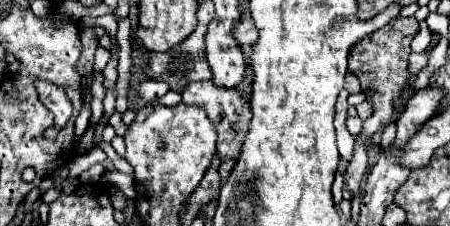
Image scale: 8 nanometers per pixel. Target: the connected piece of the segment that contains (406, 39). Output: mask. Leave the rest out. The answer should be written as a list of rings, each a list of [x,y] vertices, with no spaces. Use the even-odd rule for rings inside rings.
[[[394,18],[390,20],[384,28],[372,32],[370,36],[362,38],[360,42],[356,42],[352,48],[350,48],[350,56],[348,56],[348,72],[354,74],[358,80],[360,80],[360,86],[362,90],[366,92],[366,100],[372,102],[374,106],[374,114],[364,120],[364,128],[362,132],[356,136],[356,146],[354,146],[354,152],[352,152],[352,158],[348,162],[348,168],[346,168],[346,186],[352,194],[358,194],[360,192],[360,184],[366,176],[366,170],[368,170],[368,152],[366,152],[366,142],[382,132],[386,128],[386,124],[394,118],[396,114],[396,102],[398,98],[404,94],[404,90],[408,88],[408,82],[410,82],[410,72],[408,72],[408,56],[410,56],[410,42],[412,38],[416,36],[418,32],[418,20],[416,18]]]

